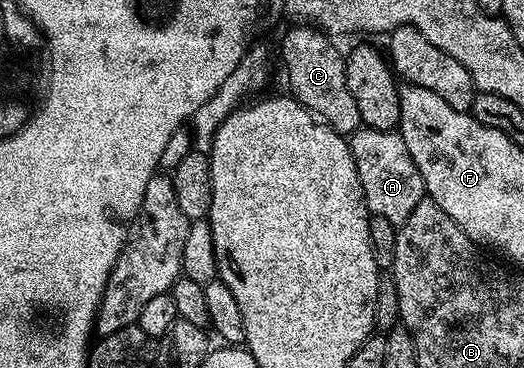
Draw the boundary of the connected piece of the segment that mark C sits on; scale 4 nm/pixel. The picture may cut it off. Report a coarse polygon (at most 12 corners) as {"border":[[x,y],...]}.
{"border":[[316,26],[281,38],[288,93],[337,134],[362,129],[345,54]]}

